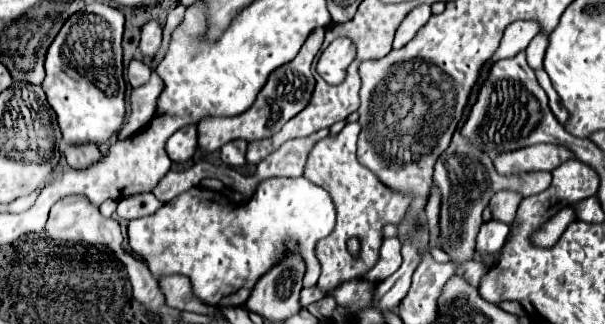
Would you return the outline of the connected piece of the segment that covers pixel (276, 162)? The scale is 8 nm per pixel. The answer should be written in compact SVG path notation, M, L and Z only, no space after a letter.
M321 129L309 137L291 139L285 145L281 145L275 153L271 153L259 163L259 183L269 177L301 177L309 151L319 139L327 135L329 129Z

